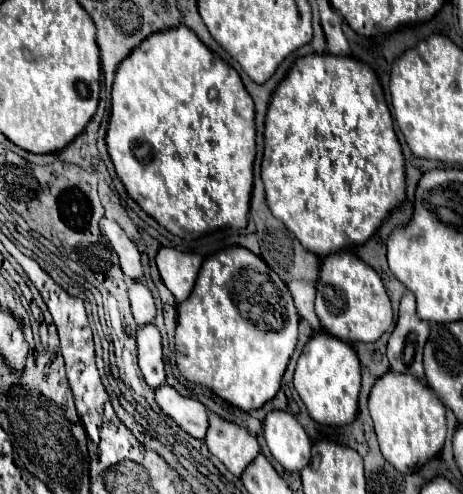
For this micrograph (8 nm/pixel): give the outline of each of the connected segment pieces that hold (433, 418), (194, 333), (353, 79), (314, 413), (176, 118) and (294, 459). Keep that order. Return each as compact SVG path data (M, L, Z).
M388 370L372 386L368 410L380 450L398 472L412 472L440 454L446 438L446 410L434 390L430 390L422 380L412 378L410 374L396 374Z
M232 246L207 257L192 294L178 304L180 322L174 330L174 356L180 374L198 386L212 390L222 400L242 410L256 410L276 396L282 374L298 342L298 312L286 284L250 250Z
M306 54L298 58L288 72L288 76L278 84L278 88L272 94L272 100L268 104L266 112L266 124L264 124L264 158L262 158L262 182L266 188L266 202L270 206L270 212L286 224L286 228L300 240L300 244L324 258L328 254L340 252L350 244L364 244L382 224L382 220L404 200L404 156L402 156L402 146L398 142L398 136L394 132L394 122L390 116L390 110L384 100L384 92L380 86L380 80L376 74L360 60L350 58L350 56L332 56L332 54Z
M318 332L304 346L296 372L294 372L294 388L306 404L310 416L318 424L326 426L344 426L356 418L358 410L358 392L360 392L360 362L354 348L340 338Z
M186 26L162 30L162 32L156 32L156 34L148 36L118 66L118 72L116 72L116 78L114 78L114 86L112 86L110 124L108 124L108 132L106 132L108 154L110 154L112 162L114 162L118 178L122 180L122 184L124 184L126 192L132 196L132 200L138 202L138 206L148 216L152 216L160 226L164 226L172 234L176 234L176 236L180 236L184 240L196 240L204 232L214 230L214 228L224 228L224 226L228 226L228 228L244 228L246 226L250 194L252 194L252 162L254 162L254 154L256 154L254 138L256 138L254 104L252 104L252 98L248 96L248 92L246 92L238 72L232 66L228 66L214 52L210 52L204 46L204 42L200 42L200 38L196 38L196 34L192 30L188 30Z
M284 410L268 412L264 438L272 456L290 472L298 472L310 462L310 438L296 418Z

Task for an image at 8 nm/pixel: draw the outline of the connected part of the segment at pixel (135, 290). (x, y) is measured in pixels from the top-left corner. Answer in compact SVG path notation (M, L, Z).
M130 280L128 298L130 298L132 314L134 314L134 320L138 322L138 326L154 322L154 316L156 316L154 298L152 298L152 292L142 282L132 282Z

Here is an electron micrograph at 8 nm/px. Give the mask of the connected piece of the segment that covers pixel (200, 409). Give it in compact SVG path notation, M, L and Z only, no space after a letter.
M164 384L156 388L156 404L160 410L170 416L184 432L188 432L194 438L204 438L208 428L208 412L206 408L190 398L180 396L172 386Z

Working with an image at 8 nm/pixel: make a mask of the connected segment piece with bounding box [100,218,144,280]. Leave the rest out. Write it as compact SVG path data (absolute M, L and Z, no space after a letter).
M102 218L100 220L100 230L102 234L108 238L108 242L112 244L114 252L118 254L120 258L120 266L124 270L124 274L128 278L142 278L144 270L142 270L142 262L140 262L140 254L138 254L138 248L134 246L134 242L124 234L124 230L114 222L114 220L108 220L108 218Z

